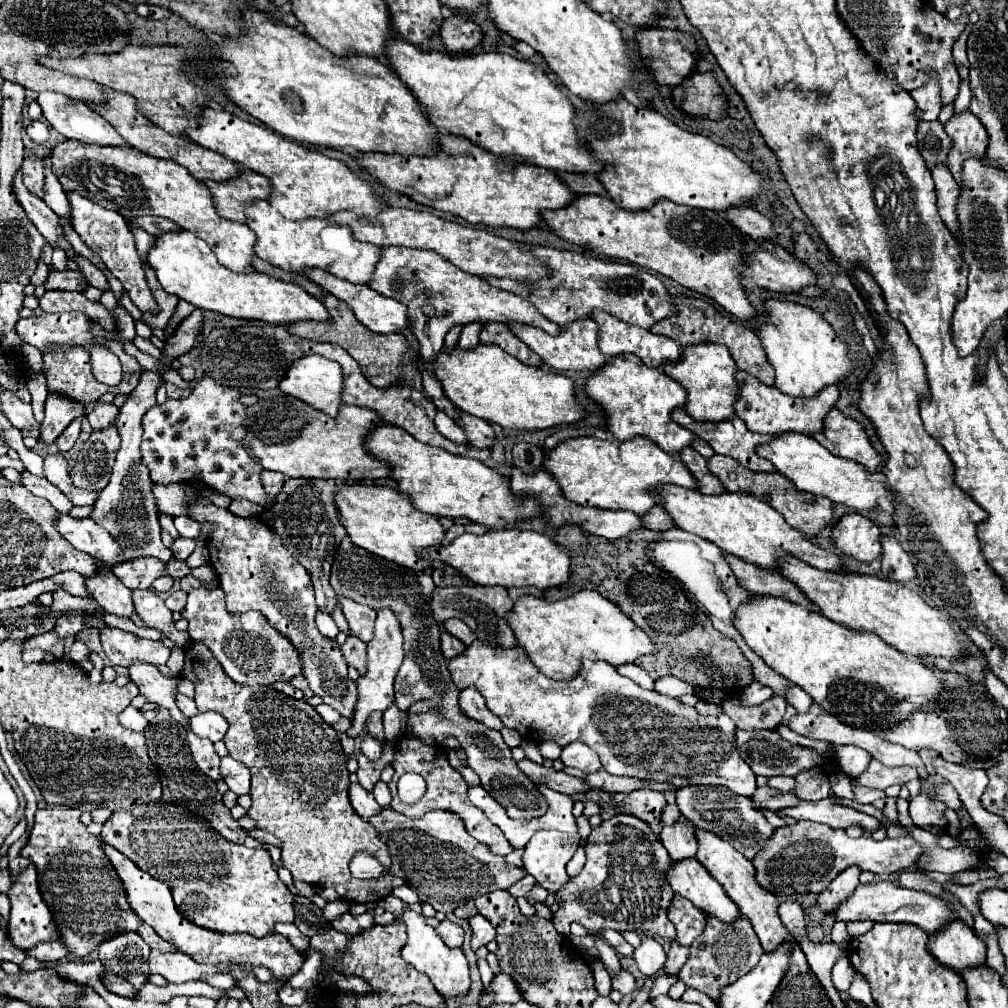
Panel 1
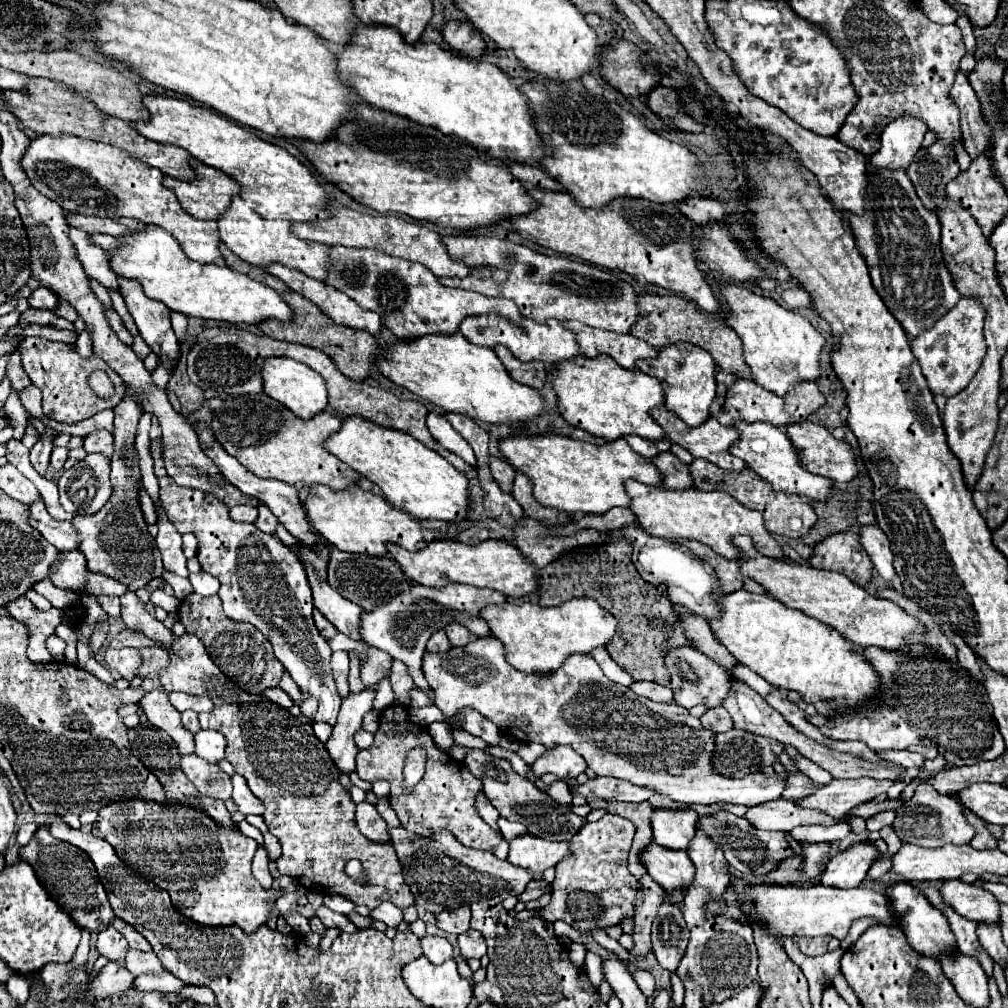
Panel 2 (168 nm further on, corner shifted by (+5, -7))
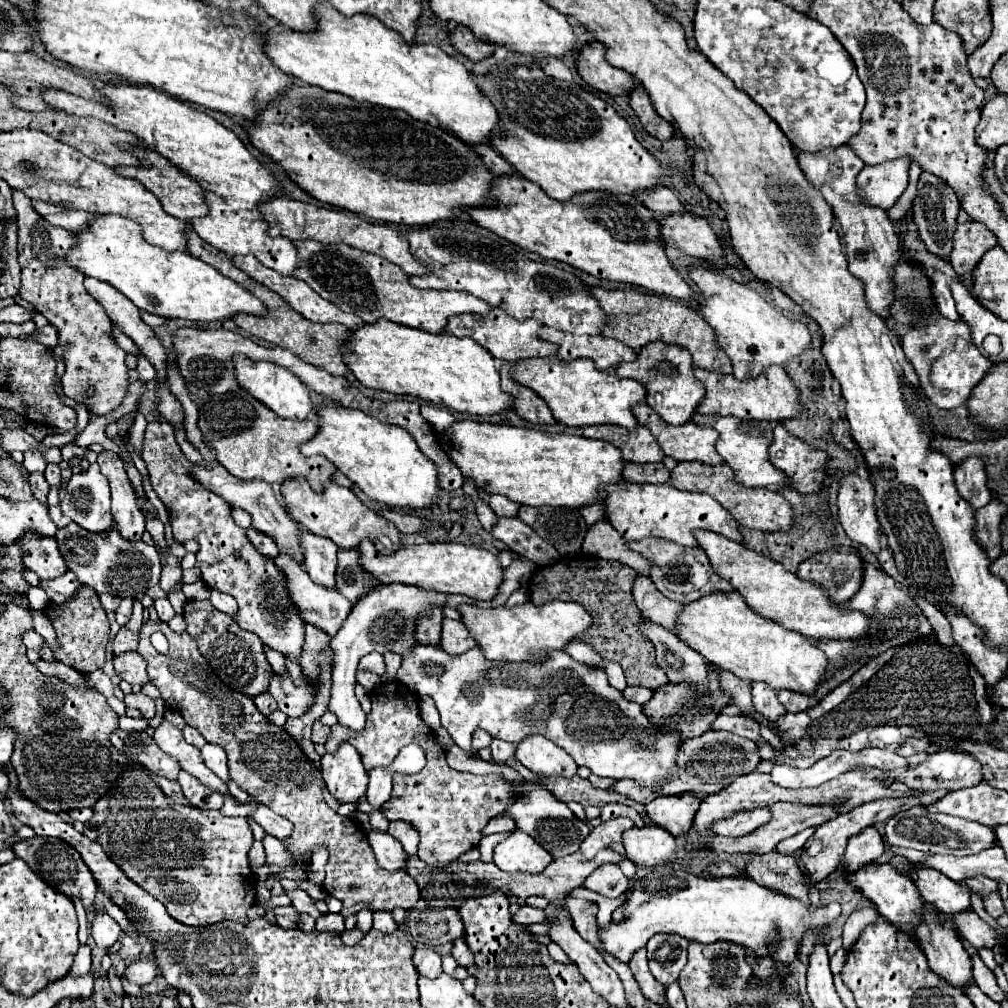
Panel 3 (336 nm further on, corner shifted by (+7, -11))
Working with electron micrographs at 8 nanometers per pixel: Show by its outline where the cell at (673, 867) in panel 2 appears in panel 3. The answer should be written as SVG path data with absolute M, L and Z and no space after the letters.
M646 825L624 833L624 847L628 859L638 869L664 869L676 861L676 841L660 827Z

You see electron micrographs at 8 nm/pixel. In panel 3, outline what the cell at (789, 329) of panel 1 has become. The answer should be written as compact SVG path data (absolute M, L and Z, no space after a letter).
M702 267L692 269L690 277L704 293L700 313L716 331L718 345L726 349L728 357L732 359L736 379L754 379L772 365L784 367L790 359L802 355L808 349L812 339L808 327L798 319L788 319L782 311L770 307L750 287L736 283L720 271L708 271Z

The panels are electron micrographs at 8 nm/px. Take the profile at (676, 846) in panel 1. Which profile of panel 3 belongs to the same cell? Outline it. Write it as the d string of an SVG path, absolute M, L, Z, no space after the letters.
M692 793L666 795L650 801L646 805L646 813L652 819L652 825L666 829L672 837L680 837L692 829L698 805L700 799Z

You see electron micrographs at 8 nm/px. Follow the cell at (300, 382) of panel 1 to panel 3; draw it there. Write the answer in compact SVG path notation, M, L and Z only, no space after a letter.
M242 355L234 357L234 365L236 365L236 377L238 383L252 393L258 401L262 401L266 407L270 407L278 417L284 419L292 419L292 421L304 421L310 417L314 405L310 399L310 391L308 387L294 377L294 373L290 373L288 369L274 365L274 363L266 363L266 361L250 361Z

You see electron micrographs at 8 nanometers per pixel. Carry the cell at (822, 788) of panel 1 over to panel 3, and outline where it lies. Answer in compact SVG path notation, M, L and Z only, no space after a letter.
M718 715L714 719L714 725L712 725L712 731L732 731L736 735L742 735L742 737L748 737L752 741L764 741L762 735L760 735L760 725L754 723L752 719L746 719L746 717L728 717L728 715Z

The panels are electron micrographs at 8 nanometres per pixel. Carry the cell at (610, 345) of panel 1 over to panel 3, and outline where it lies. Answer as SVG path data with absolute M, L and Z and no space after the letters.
M544 327L542 337L544 341L558 343L558 357L564 359L578 359L578 357L590 357L594 359L596 367L600 371L610 371L622 361L636 361L636 351L626 347L624 343L608 337L592 337L592 335L574 335L574 333L562 333L558 329Z

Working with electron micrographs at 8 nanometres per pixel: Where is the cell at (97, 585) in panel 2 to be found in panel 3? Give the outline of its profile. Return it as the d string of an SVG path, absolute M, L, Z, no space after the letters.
M64 573L62 577L40 581L40 587L46 591L46 595L50 597L52 603L60 605L60 603L68 601L70 597L74 597L74 593L78 593L82 583L78 581L78 577L74 577L74 573Z

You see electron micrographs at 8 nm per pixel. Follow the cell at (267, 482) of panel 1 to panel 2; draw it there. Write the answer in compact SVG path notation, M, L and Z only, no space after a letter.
M260 505L258 507L258 519L254 521L254 525L262 531L262 533L268 533L268 535L274 535L276 533L276 527L278 527L278 519L272 515L272 511L266 507L266 505Z

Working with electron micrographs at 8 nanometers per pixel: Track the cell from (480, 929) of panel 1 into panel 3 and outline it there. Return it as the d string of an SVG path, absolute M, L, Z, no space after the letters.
M464 939L454 941L452 957L454 957L454 959L456 959L456 963L458 963L458 965L462 965L462 967L470 967L470 965L474 965L474 955L470 953L470 949L468 949L468 945L466 945L466 941L464 941Z

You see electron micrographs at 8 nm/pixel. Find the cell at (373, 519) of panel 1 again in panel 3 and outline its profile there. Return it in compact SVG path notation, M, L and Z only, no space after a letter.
M290 479L286 485L280 487L284 505L290 509L292 517L302 523L308 531L316 533L318 537L332 539L340 549L356 549L362 539L372 539L376 549L382 555L396 553L402 547L402 533L394 523L388 523L380 513L368 509L348 487L340 487L336 483L326 485L326 493L316 493L310 489L308 481L302 479Z

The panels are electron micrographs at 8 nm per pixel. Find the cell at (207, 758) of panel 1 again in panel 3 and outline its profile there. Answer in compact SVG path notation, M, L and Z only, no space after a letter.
M180 771L178 783L180 783L186 799L198 809L220 809L224 803L222 793L214 793L212 789L206 789L206 785L202 785L194 775L190 775L186 771Z

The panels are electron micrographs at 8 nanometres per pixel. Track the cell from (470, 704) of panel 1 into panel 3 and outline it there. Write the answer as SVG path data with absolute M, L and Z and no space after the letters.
M476 729L476 731L474 731L474 735L472 735L472 745L474 745L476 751L480 751L482 747L488 747L490 743L492 743L490 733L486 733L484 729Z

